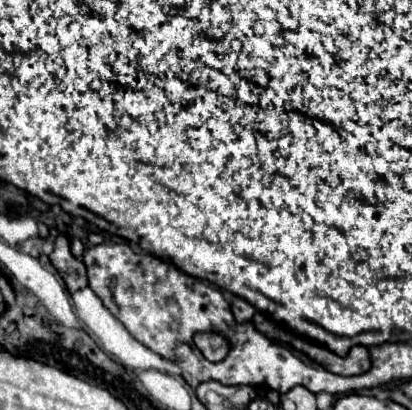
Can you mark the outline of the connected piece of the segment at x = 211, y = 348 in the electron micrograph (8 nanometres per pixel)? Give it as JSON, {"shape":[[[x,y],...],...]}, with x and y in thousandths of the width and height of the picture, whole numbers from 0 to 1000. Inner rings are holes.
{"shape":[[[478,812],[468,837],[507,880],[536,880],[556,856],[556,837],[527,812]]]}

